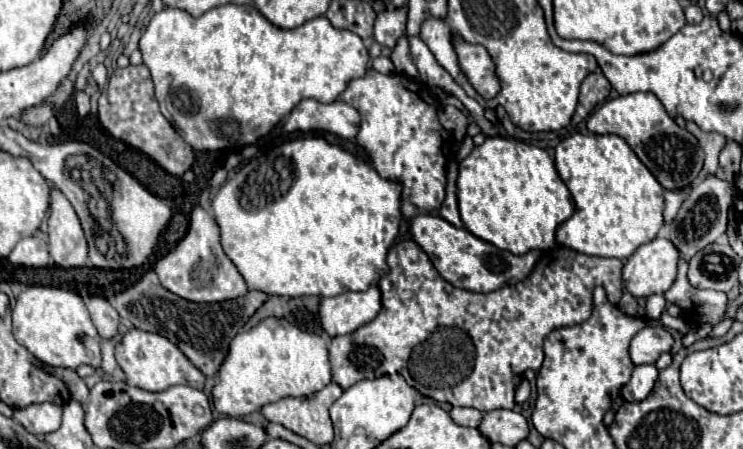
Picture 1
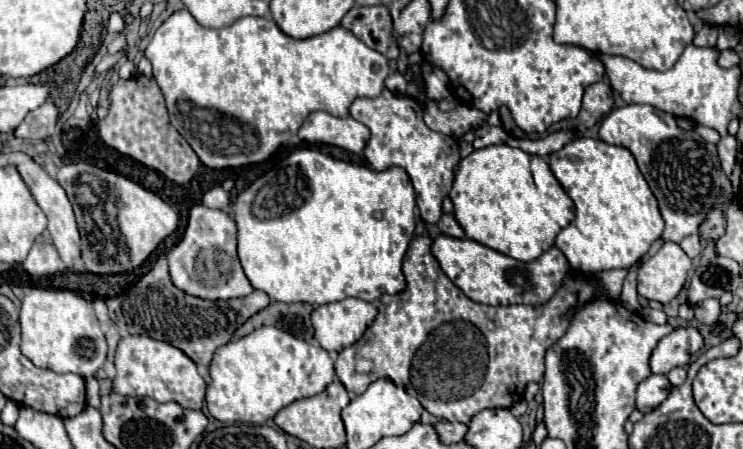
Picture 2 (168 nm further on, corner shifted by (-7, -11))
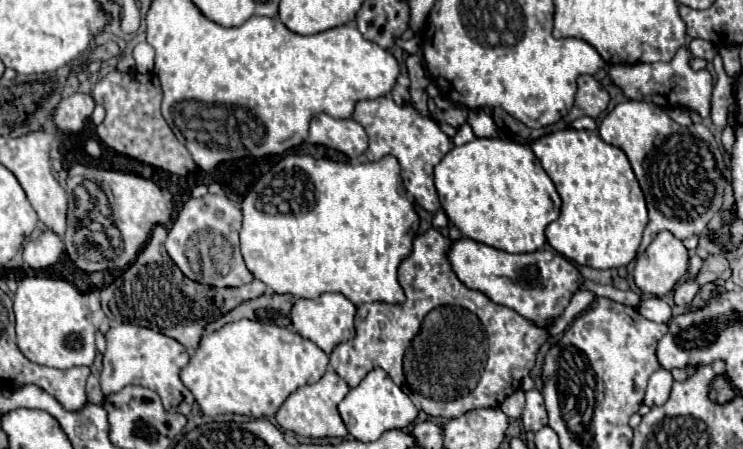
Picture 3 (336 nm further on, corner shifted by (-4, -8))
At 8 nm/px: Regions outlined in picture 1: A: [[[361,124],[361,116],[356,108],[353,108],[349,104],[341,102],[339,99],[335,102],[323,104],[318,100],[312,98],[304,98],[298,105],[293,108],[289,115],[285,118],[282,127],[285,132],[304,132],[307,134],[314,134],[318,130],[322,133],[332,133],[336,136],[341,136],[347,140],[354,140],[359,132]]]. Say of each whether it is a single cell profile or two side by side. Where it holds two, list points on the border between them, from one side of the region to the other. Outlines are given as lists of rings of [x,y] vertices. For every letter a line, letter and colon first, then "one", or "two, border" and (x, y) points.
A: one

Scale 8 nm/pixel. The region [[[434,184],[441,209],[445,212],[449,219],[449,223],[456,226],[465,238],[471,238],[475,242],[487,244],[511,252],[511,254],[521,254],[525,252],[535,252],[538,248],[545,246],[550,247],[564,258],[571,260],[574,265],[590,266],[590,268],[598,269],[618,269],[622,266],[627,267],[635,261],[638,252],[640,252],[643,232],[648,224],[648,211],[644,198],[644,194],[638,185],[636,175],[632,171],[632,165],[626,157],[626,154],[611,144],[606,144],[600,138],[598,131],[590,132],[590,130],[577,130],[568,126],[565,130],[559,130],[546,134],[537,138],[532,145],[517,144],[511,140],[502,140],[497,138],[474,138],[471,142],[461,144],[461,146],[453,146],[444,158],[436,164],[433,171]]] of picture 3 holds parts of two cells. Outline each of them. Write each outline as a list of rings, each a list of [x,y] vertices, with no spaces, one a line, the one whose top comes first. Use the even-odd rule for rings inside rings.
[[[571,126],[537,138],[531,149],[552,179],[562,202],[560,215],[546,227],[546,246],[571,260],[574,265],[594,269],[618,269],[633,263],[640,252],[643,232],[648,224],[648,211],[644,194],[626,154],[617,146],[606,144],[598,131],[577,130]]]
[[[476,137],[461,146],[453,146],[436,164],[433,175],[441,209],[463,237],[511,254],[535,252],[546,246],[546,227],[560,215],[562,202],[552,179],[532,152],[531,145],[517,144],[499,137]]]

